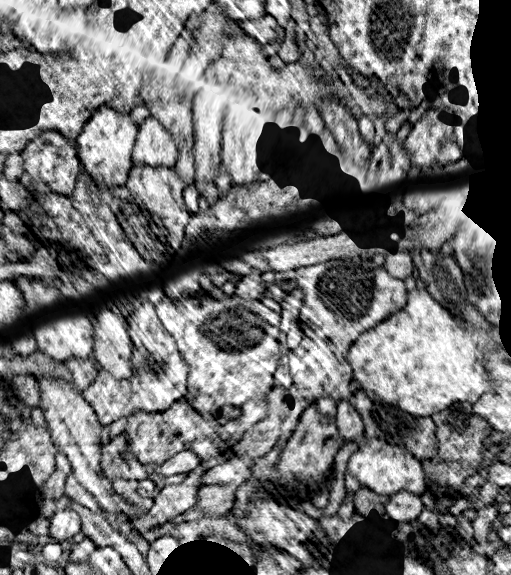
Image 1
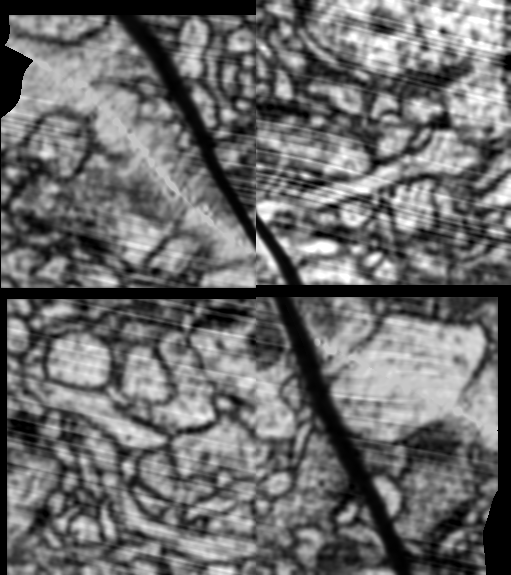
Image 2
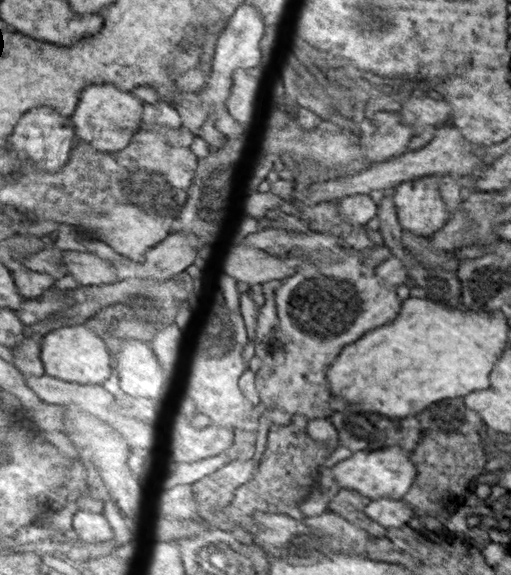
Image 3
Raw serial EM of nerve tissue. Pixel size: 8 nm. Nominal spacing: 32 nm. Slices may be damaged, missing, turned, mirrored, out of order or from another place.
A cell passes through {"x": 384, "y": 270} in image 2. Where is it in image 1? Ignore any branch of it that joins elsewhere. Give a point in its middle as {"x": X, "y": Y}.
{"x": 401, "y": 266}

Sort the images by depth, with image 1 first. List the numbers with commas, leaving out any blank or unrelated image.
1, 3, 2

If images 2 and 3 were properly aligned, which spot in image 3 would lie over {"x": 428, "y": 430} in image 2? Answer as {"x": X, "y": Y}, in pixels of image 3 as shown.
{"x": 435, "y": 406}

